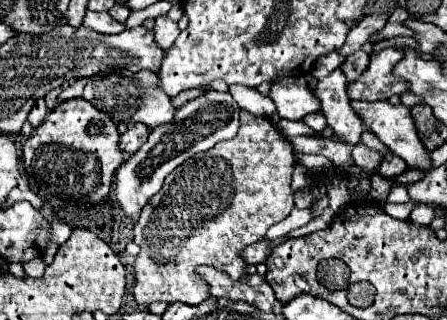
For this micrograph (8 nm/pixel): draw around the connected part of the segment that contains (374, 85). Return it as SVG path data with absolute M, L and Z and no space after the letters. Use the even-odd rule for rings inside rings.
M388 47L370 55L370 65L356 81L346 85L346 93L354 101L386 101L392 95L408 91L408 83L392 77L392 65L402 59L402 51Z

